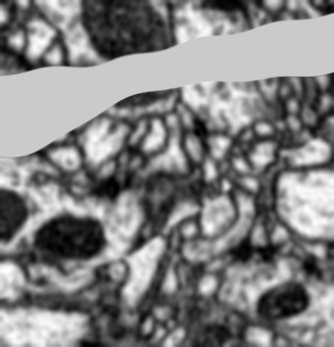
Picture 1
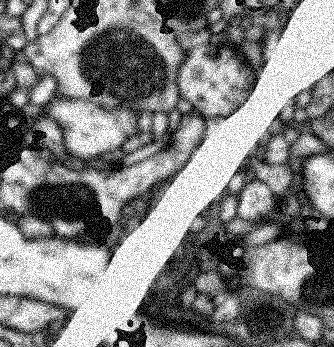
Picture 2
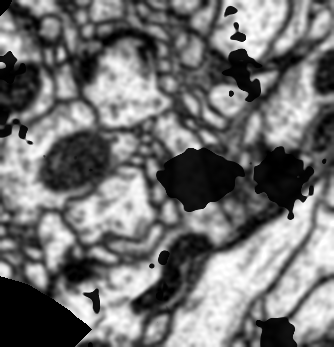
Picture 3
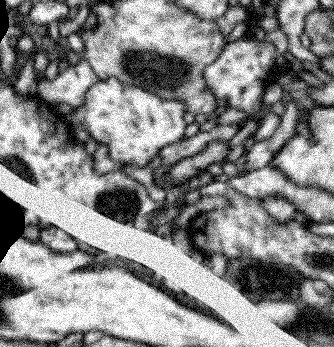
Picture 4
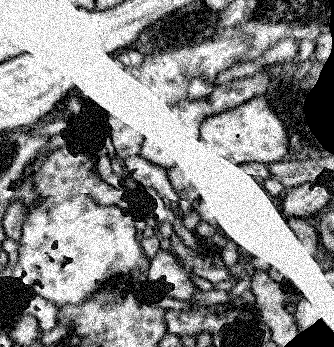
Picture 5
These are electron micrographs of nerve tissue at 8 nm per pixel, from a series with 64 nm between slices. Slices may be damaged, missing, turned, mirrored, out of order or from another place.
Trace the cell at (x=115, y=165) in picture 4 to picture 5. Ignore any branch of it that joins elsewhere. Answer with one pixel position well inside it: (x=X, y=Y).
(x=13, y=215)

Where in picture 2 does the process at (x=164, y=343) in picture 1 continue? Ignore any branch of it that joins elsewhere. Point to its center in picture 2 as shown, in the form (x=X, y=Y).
(x=230, y=307)

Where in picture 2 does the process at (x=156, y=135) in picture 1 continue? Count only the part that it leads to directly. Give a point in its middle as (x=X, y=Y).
(x=160, y=122)

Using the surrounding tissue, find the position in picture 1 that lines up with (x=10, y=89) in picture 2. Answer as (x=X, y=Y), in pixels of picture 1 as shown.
(x=22, y=39)

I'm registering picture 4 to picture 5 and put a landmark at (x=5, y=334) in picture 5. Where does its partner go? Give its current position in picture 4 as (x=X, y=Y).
(x=48, y=59)

